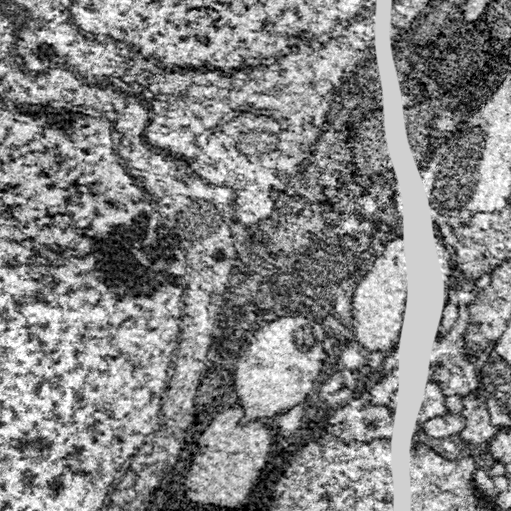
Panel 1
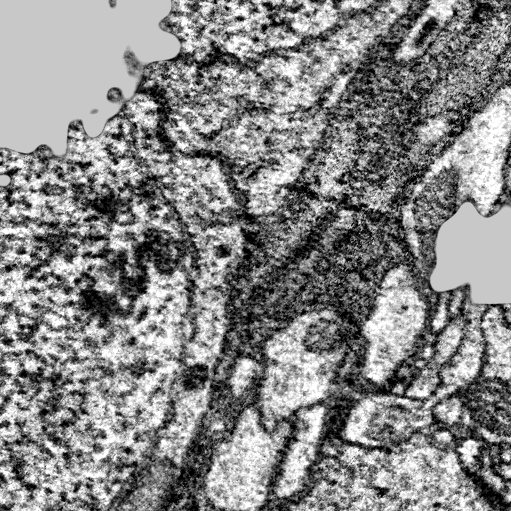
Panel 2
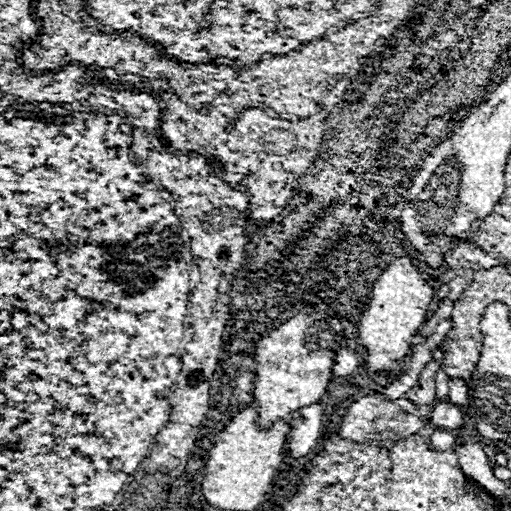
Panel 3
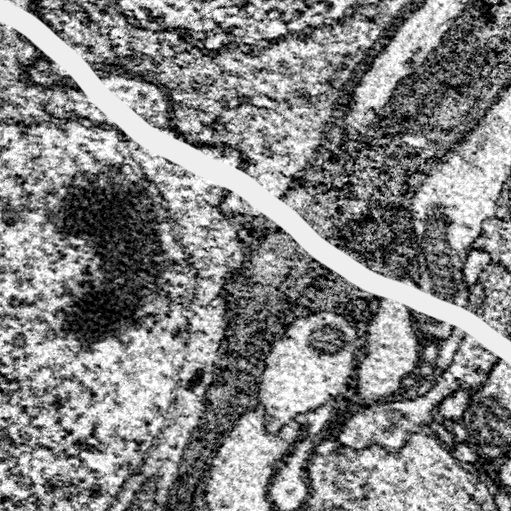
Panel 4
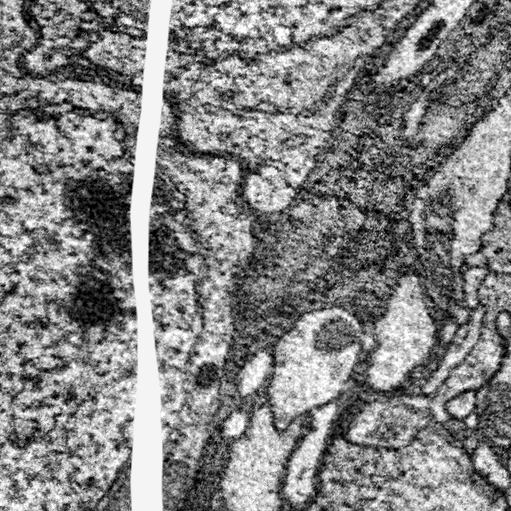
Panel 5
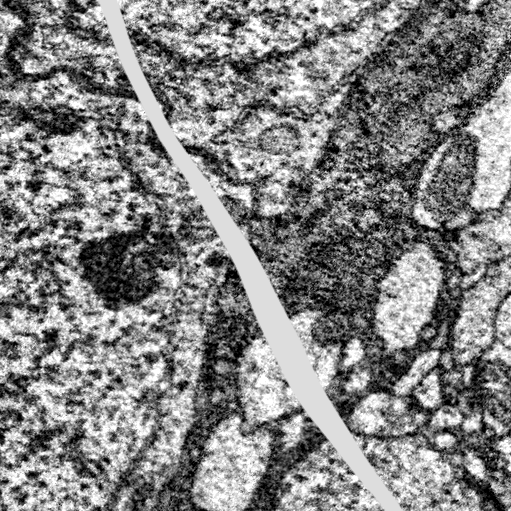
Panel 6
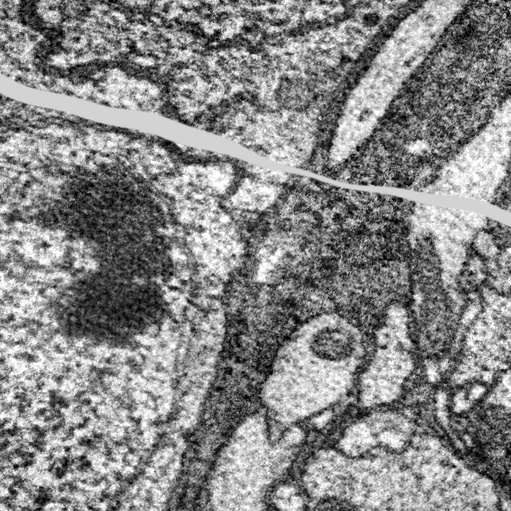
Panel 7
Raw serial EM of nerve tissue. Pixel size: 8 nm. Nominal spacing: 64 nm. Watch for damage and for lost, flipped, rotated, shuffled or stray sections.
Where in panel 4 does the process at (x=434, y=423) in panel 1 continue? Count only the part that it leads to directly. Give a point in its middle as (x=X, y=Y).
(x=454, y=407)

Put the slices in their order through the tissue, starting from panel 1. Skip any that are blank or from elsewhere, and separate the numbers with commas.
1, 6, 3, 2, 5, 4, 7

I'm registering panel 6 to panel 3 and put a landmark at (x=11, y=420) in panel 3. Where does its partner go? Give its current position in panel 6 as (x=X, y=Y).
(x=3, y=424)

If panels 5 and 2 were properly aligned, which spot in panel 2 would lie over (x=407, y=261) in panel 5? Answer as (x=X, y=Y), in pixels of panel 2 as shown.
(x=399, y=260)

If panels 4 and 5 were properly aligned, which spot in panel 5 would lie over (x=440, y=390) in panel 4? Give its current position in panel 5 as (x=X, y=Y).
(x=454, y=384)

